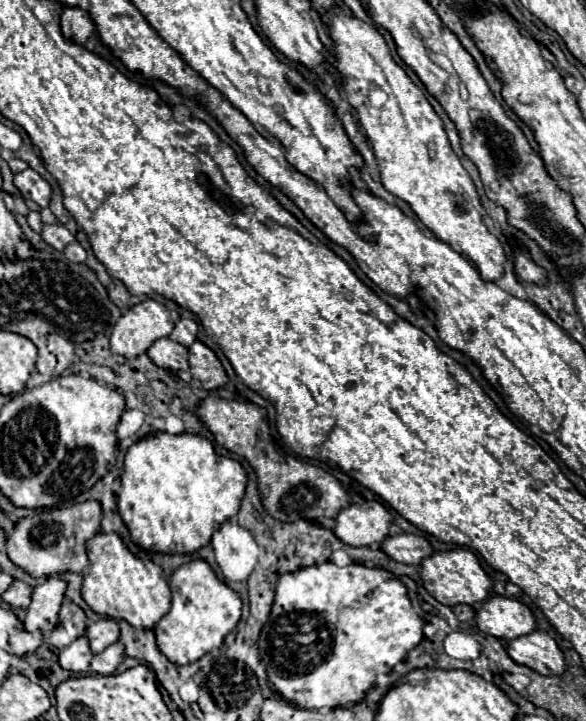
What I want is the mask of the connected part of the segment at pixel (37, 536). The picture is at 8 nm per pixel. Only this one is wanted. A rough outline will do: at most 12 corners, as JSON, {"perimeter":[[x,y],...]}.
{"perimeter":[[101,504],[41,508],[7,534],[29,576],[83,572]]}

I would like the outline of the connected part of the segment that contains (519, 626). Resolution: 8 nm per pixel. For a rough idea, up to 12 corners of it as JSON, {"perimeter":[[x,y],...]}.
{"perimeter":[[493,594],[477,626],[503,642],[537,630],[529,606]]}

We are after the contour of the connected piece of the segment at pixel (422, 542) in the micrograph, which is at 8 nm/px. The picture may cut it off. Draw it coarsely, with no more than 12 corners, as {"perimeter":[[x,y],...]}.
{"perimeter":[[389,536],[381,548],[395,562],[419,566],[433,554],[427,538]]}

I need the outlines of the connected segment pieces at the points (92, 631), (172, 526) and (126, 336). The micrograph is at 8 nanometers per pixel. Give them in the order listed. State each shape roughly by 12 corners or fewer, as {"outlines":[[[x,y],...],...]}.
{"outlines":[[[97,620],[87,628],[91,652],[99,654],[119,640],[115,620]],[[199,434],[129,446],[117,508],[147,552],[191,554],[247,476]],[[143,300],[117,320],[111,350],[141,356],[173,324],[165,304]]]}

